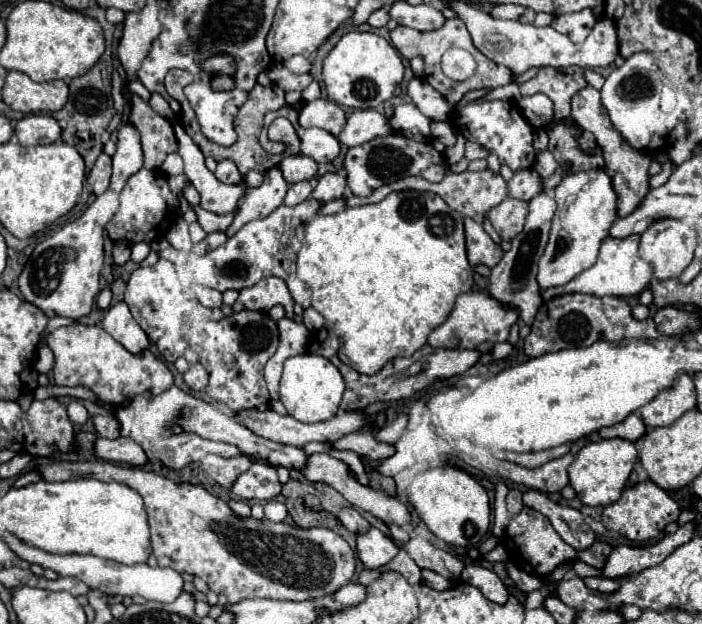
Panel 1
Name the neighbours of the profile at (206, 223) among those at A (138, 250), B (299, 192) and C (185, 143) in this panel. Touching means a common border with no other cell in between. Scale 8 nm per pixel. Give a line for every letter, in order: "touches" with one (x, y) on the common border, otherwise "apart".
A: apart
B: apart
C: touches (216, 213)

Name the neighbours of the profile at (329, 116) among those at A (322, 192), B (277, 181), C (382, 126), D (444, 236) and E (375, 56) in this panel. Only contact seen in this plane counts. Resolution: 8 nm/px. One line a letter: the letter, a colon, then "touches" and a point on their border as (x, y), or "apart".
A: apart
B: apart
C: touches (343, 125)
D: apart
E: touches (337, 103)

